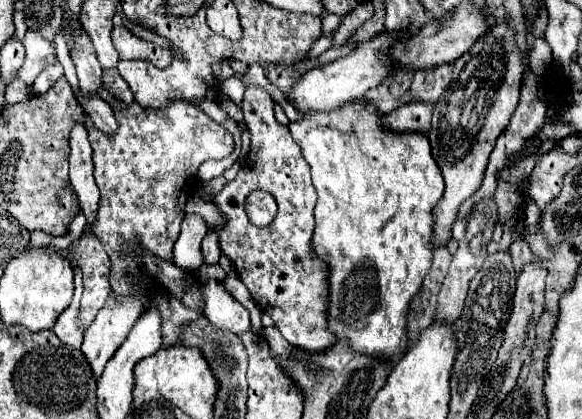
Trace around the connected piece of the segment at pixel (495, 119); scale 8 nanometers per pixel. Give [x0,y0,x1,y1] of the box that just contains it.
[427,23,521,245]

